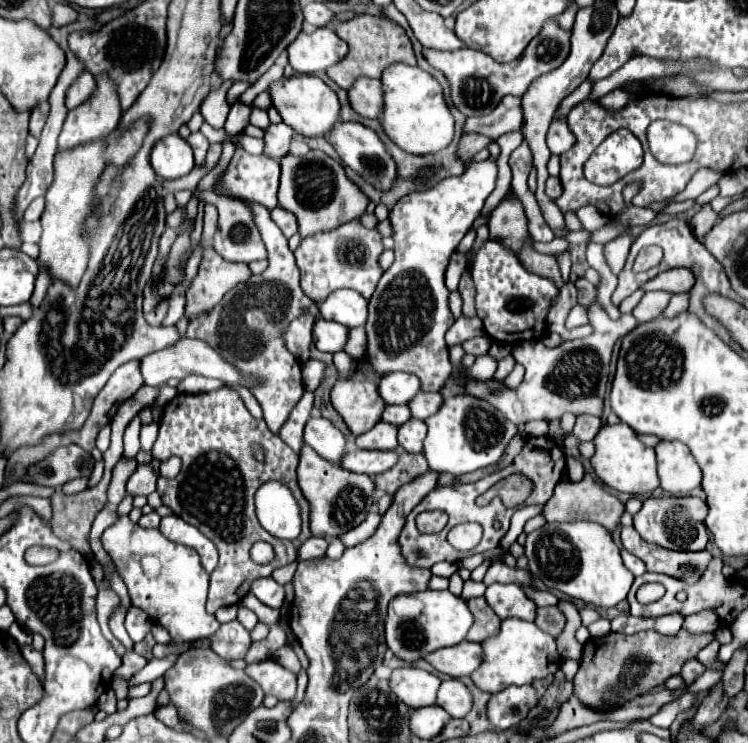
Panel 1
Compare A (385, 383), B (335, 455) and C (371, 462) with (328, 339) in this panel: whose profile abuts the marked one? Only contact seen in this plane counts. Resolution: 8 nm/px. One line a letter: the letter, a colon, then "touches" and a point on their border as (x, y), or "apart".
A: apart
B: apart
C: apart

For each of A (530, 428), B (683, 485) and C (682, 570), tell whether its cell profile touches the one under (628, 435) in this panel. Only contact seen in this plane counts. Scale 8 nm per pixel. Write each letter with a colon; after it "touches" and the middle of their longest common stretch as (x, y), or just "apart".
A: apart
B: touches (656, 467)
C: apart

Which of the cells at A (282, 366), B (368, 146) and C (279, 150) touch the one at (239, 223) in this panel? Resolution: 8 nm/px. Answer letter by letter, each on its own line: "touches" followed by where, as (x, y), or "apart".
A: touches (256, 227)
B: apart
C: apart

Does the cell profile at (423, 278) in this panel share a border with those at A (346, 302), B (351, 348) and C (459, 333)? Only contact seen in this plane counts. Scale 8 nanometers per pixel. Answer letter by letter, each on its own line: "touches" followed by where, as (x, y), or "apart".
A: touches (367, 313)
B: touches (367, 341)
C: touches (445, 333)

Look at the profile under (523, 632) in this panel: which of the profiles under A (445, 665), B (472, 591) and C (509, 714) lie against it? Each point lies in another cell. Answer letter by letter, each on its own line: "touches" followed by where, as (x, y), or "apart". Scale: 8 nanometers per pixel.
A: touches (481, 660)
B: apart
C: touches (510, 686)

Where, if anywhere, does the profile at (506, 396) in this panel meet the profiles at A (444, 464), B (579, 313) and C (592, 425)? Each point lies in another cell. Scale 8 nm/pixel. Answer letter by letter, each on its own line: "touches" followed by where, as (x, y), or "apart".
A: touches (494, 407)
B: touches (586, 312)
C: touches (589, 413)

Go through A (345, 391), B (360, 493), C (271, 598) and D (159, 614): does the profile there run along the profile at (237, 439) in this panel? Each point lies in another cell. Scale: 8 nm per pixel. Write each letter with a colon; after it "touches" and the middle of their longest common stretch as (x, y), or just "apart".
A: apart
B: touches (303, 494)
C: touches (255, 581)
D: touches (207, 595)

